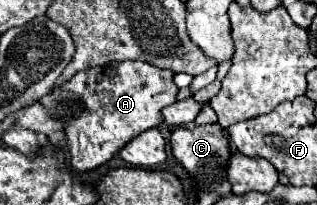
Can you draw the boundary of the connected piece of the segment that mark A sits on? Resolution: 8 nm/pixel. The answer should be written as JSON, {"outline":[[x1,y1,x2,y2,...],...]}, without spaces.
{"outline":[[111,62,107,66,95,66,85,72,77,72,65,86,53,88,51,94,43,96,41,104,49,108,49,112,55,118,63,118,67,122,65,134,69,142,69,152,71,152,71,166,77,172,83,170,93,170,105,162,109,162,131,138,139,136,141,132,149,128,157,128,163,122,161,110,173,102,177,102,177,84,173,82,175,72,157,68,147,62]]}

